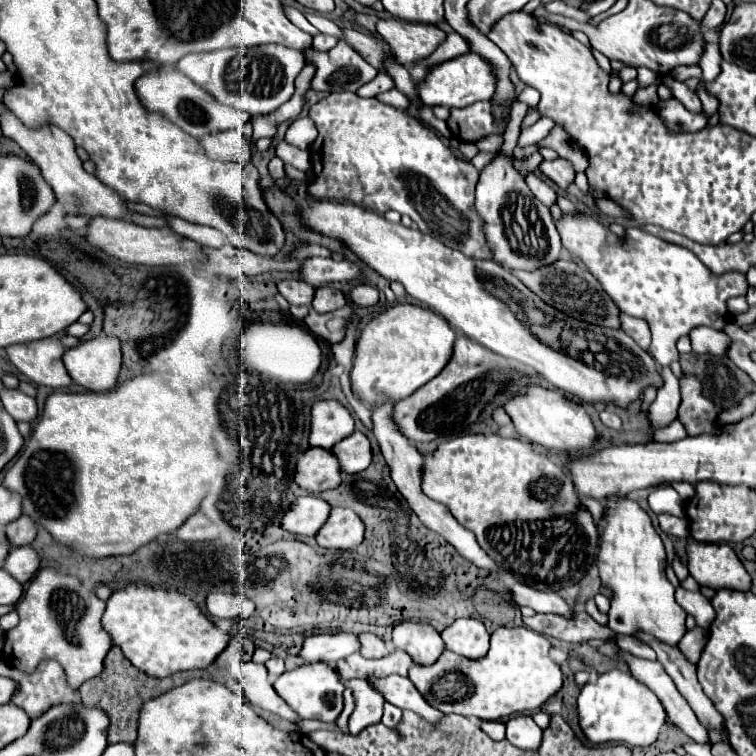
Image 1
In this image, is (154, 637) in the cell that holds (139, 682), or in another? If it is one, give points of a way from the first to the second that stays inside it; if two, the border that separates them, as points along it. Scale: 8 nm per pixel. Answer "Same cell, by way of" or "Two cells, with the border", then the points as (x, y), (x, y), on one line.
Two cells, with the border (112, 644), (118, 645), (127, 656), (127, 659), (135, 667), (140, 668), (141, 671), (159, 679), (170, 677)

